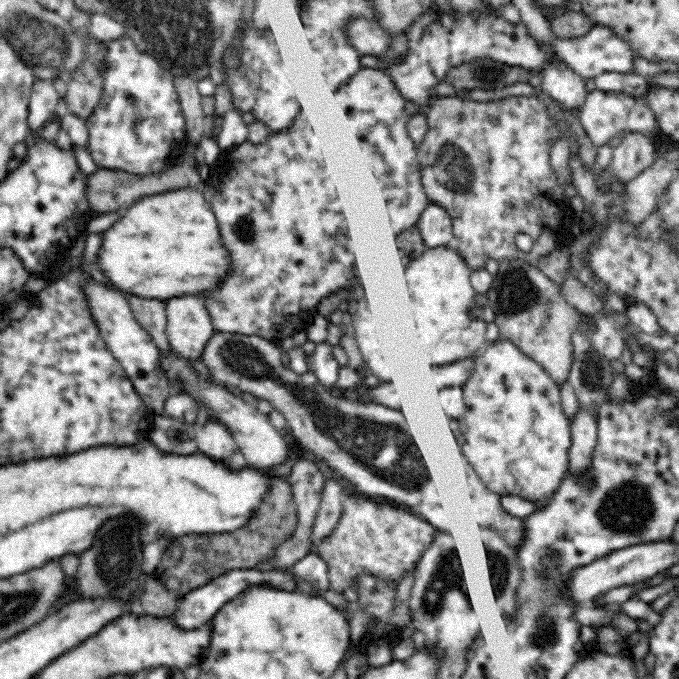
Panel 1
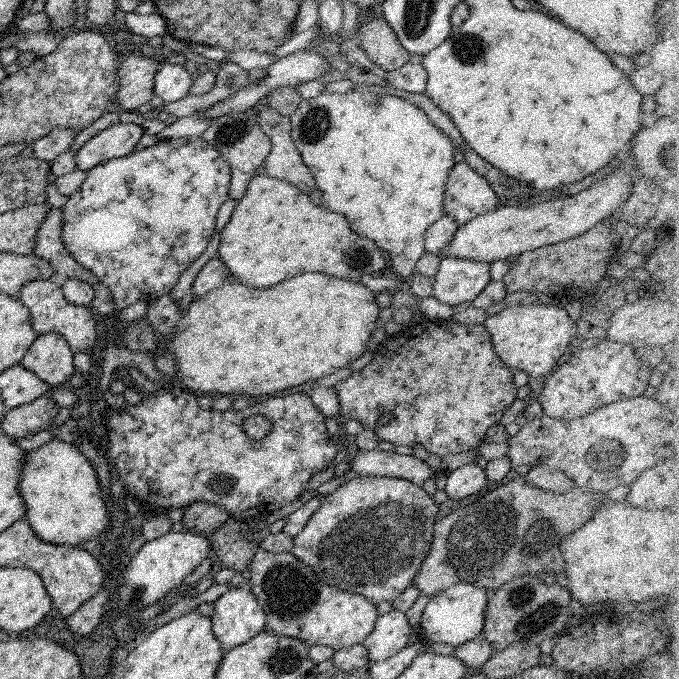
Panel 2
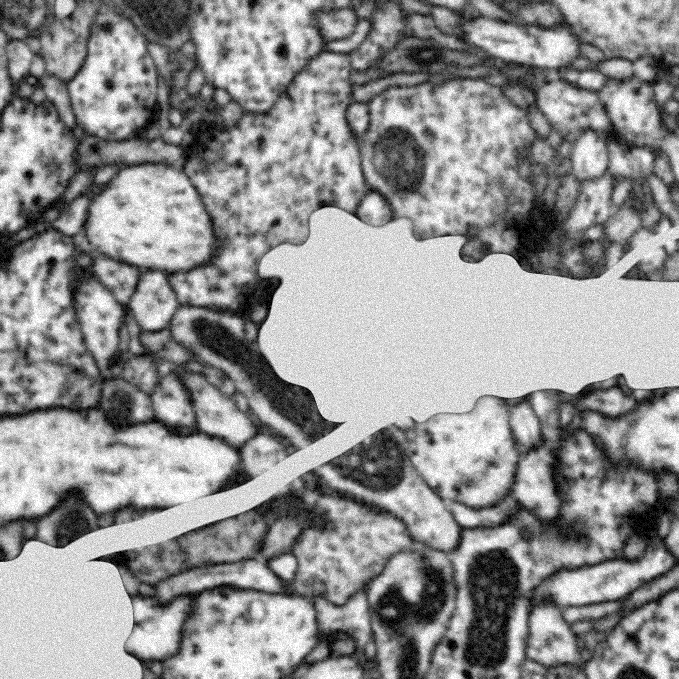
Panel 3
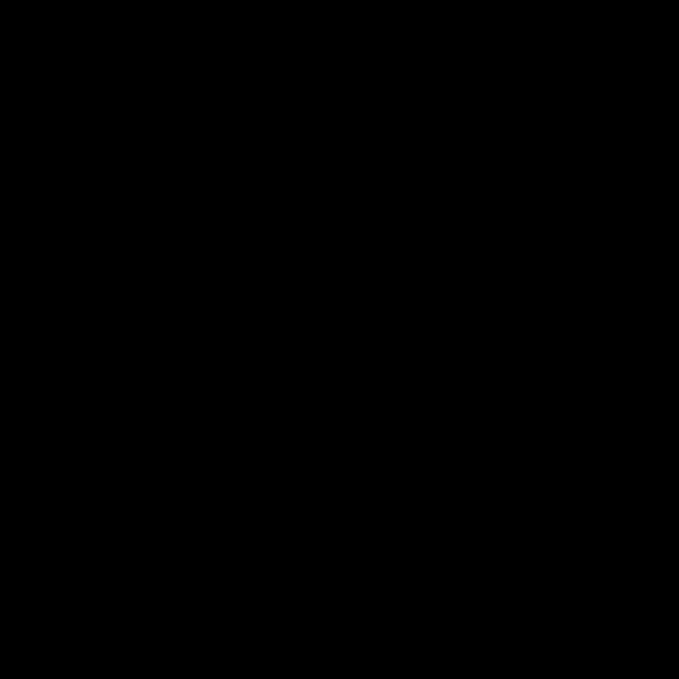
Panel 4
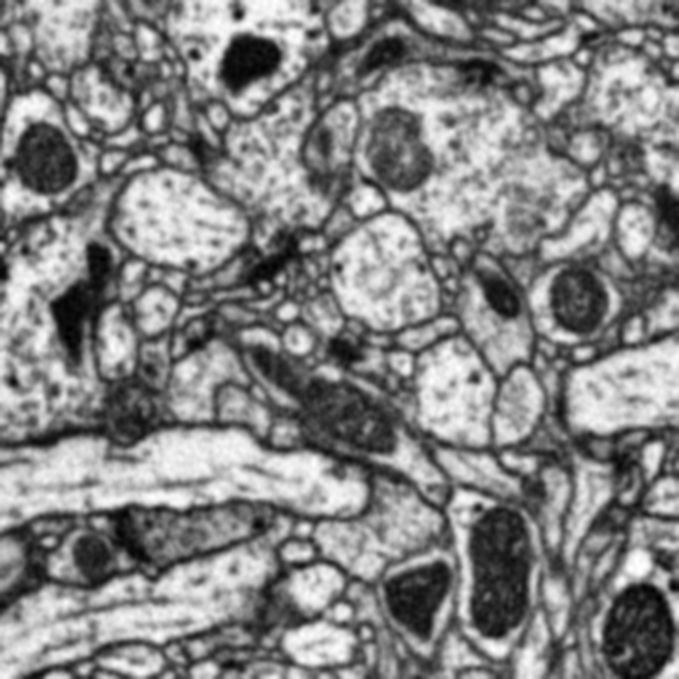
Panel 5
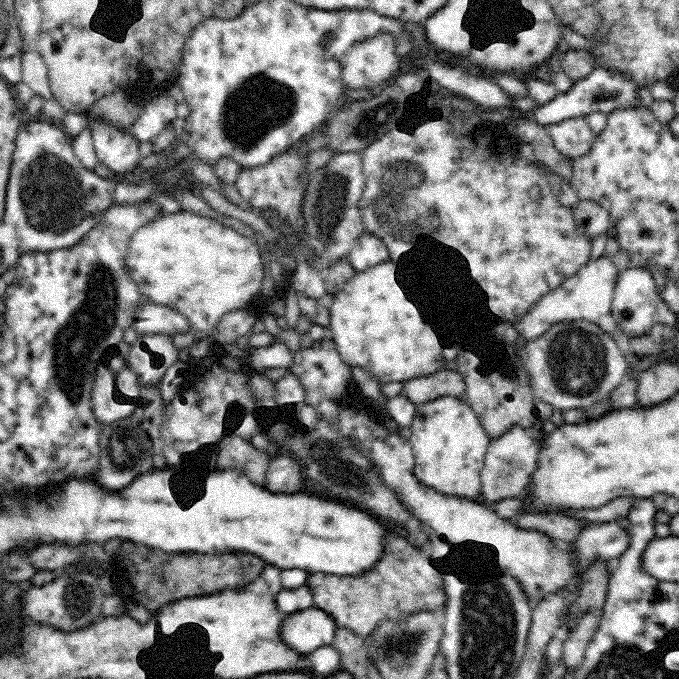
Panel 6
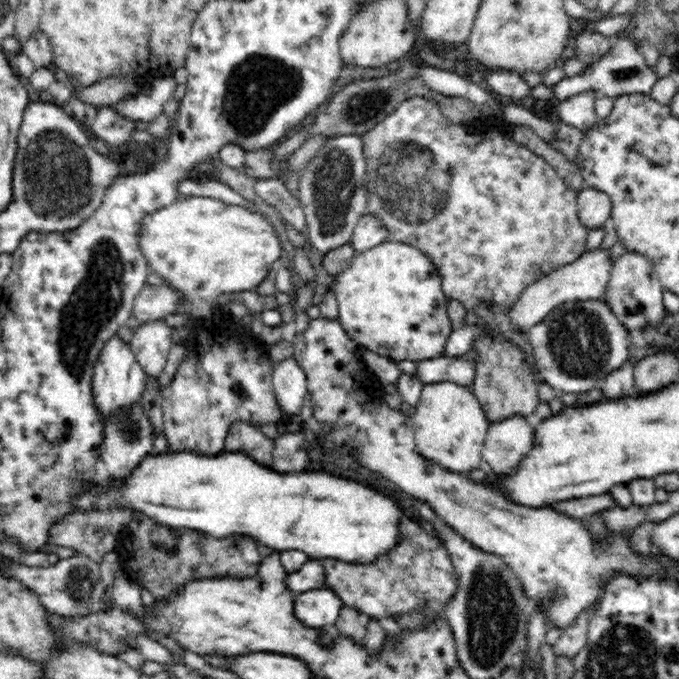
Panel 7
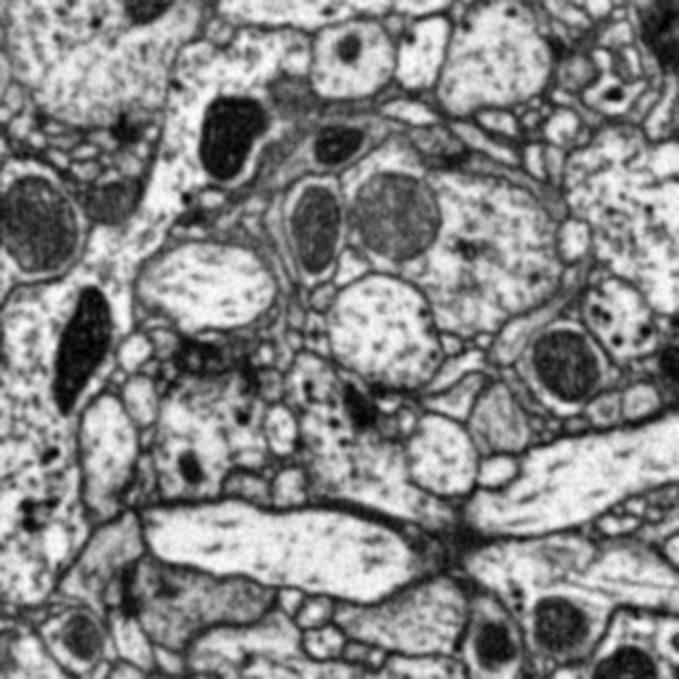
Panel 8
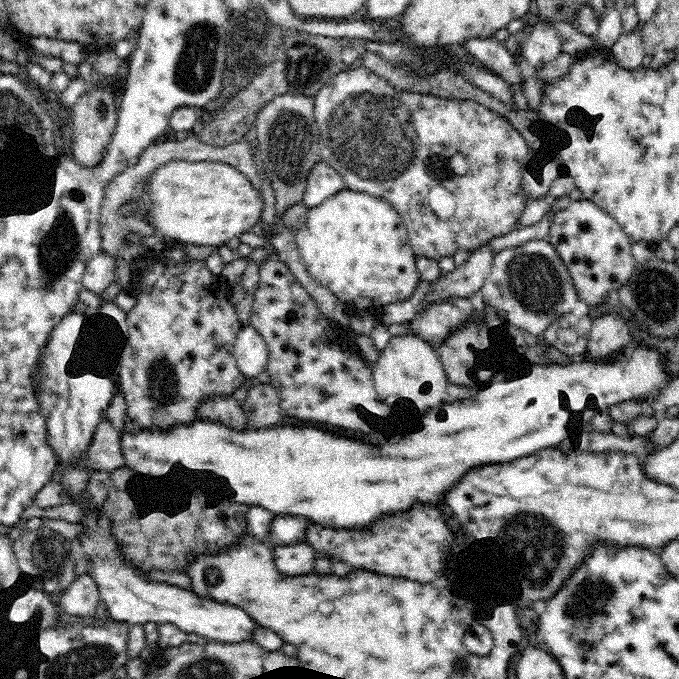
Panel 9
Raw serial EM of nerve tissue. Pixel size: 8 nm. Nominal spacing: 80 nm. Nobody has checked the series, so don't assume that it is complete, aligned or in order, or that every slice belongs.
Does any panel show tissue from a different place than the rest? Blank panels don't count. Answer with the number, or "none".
2

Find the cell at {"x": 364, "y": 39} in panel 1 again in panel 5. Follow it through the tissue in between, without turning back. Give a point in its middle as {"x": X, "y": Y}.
{"x": 348, "y": 18}

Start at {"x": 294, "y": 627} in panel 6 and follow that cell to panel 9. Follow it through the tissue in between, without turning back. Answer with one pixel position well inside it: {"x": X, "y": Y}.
{"x": 290, "y": 560}

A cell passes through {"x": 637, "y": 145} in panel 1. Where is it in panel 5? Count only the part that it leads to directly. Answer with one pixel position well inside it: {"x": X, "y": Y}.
{"x": 585, "y": 149}

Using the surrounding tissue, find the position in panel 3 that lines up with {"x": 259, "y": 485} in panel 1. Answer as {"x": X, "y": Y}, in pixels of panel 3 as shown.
{"x": 214, "y": 457}

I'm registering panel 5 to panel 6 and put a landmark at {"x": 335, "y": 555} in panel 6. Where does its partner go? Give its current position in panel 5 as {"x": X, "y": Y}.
{"x": 346, "y": 508}

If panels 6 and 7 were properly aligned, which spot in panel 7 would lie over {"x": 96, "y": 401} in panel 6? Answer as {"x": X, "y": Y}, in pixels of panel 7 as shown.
{"x": 99, "y": 378}

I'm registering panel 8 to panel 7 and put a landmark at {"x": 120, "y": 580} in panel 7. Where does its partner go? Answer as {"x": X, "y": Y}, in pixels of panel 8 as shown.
{"x": 120, "y": 623}

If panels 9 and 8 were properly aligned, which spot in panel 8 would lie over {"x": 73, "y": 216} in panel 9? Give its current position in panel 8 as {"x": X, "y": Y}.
{"x": 101, "y": 303}

